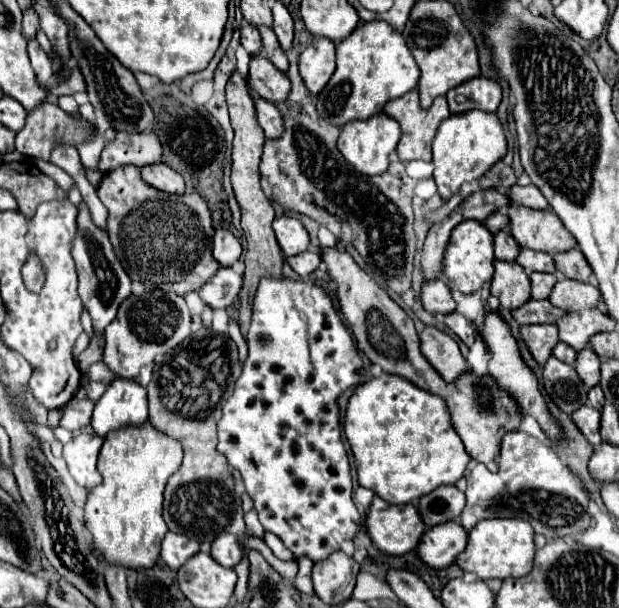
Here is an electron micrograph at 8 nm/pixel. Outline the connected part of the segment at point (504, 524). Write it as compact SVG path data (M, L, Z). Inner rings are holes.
M490 519L490 521L480 521L468 533L468 545L456 557L456 563L462 571L474 573L482 581L486 581L486 579L506 579L506 577L524 577L532 571L534 551L536 551L534 529L530 529L530 525L526 525L526 521Z

